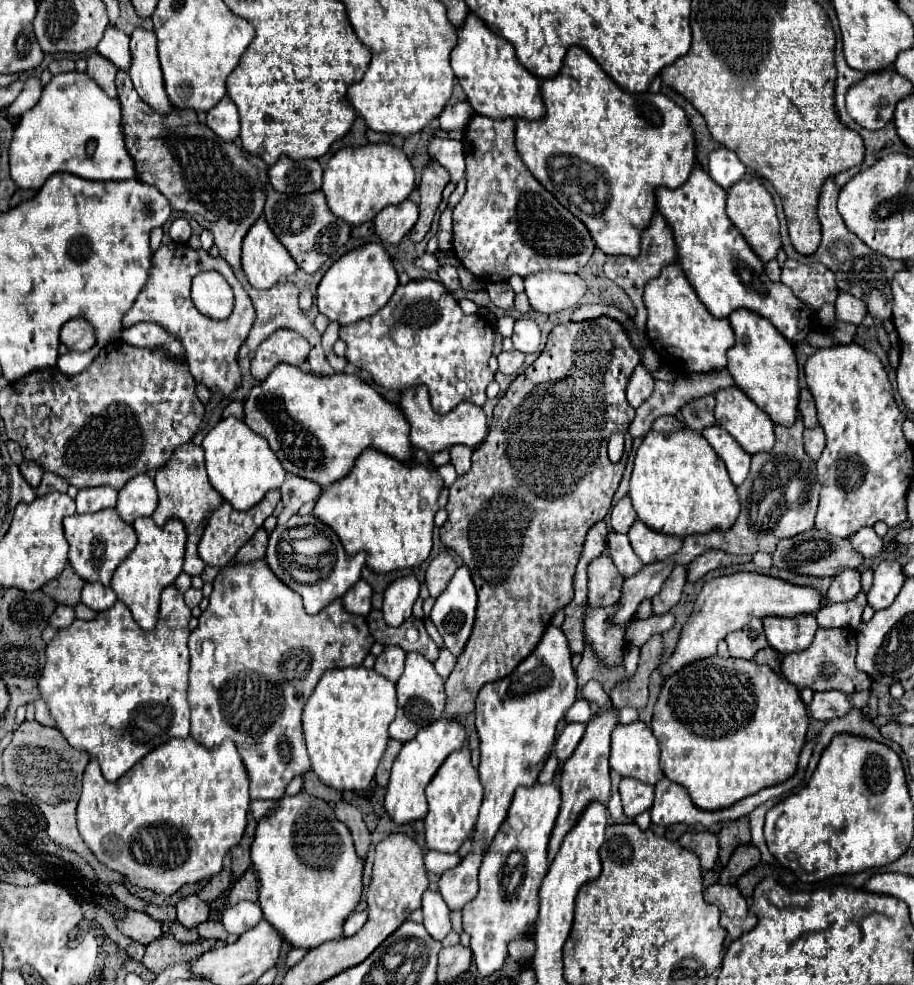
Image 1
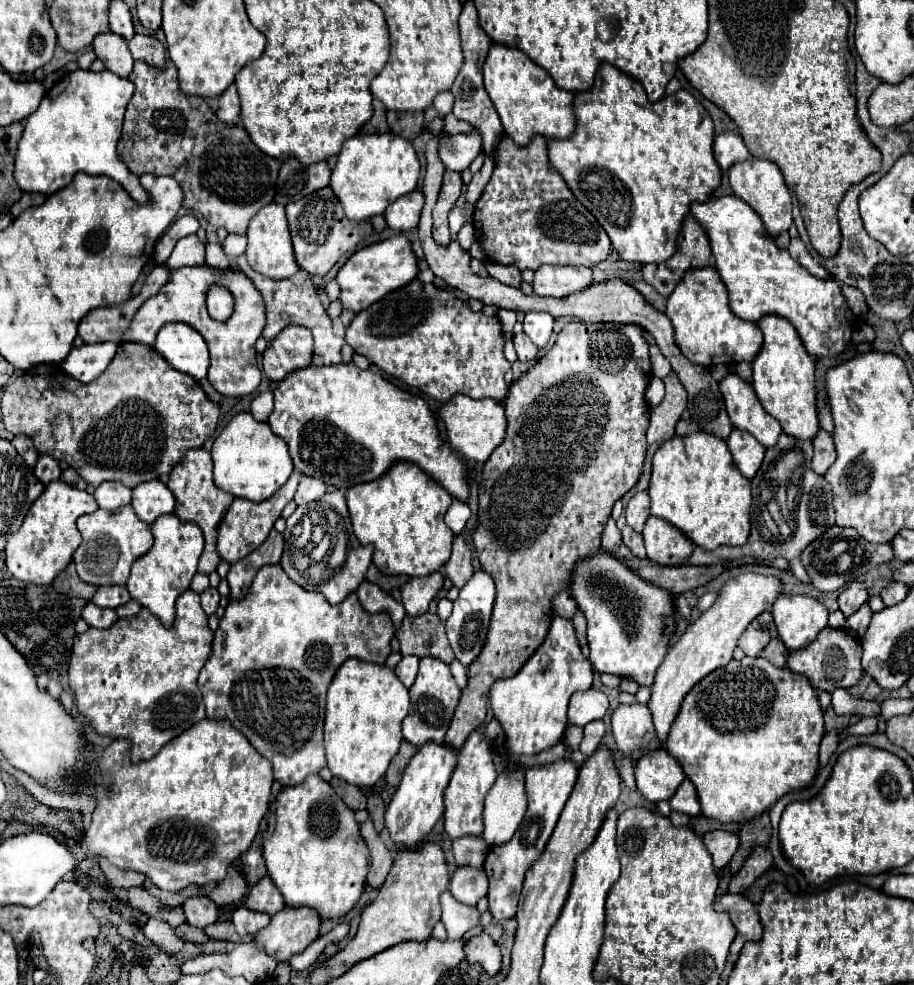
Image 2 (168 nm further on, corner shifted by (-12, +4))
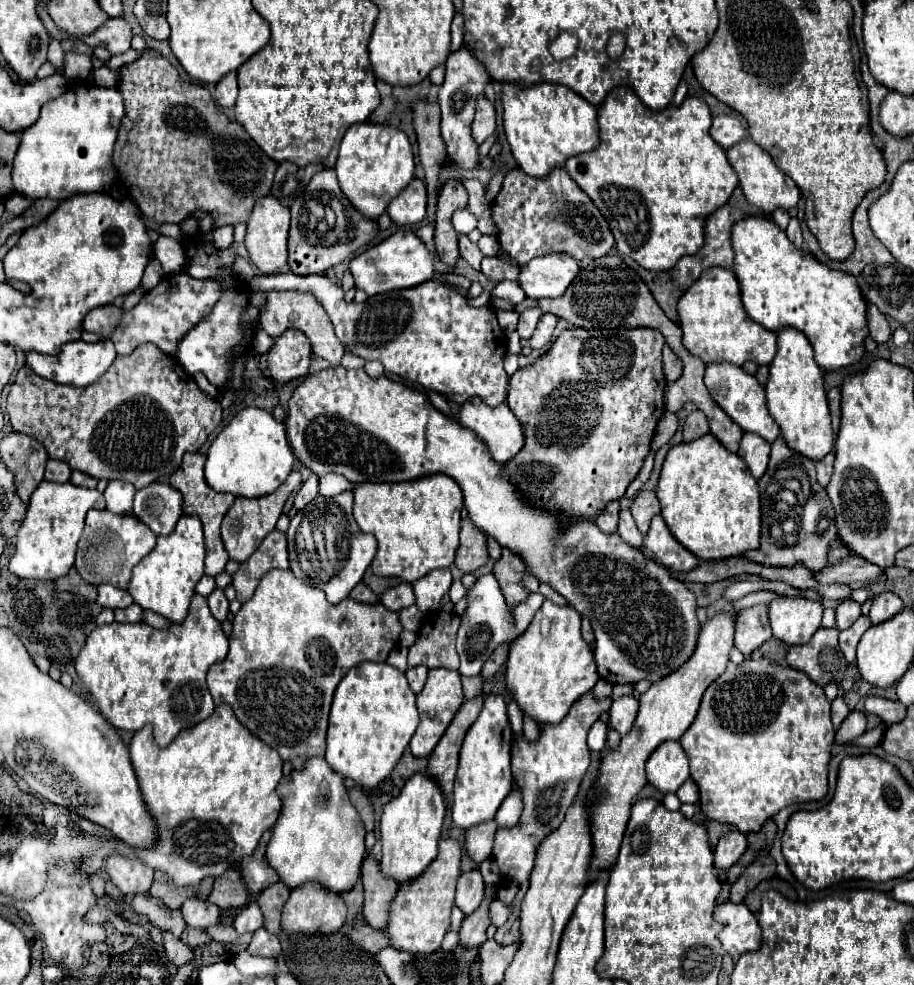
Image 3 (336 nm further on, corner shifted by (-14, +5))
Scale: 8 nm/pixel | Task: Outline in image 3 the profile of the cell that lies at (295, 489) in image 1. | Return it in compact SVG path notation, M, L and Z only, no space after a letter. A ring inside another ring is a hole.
M312 474L300 488L300 492L296 494L296 500L294 500L294 506L296 510L302 510L308 502L312 502L314 498L318 496L318 476Z

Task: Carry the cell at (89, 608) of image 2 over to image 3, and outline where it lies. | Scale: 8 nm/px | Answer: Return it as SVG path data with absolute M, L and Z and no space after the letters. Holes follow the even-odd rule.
M132 604L124 610L116 610L116 622L146 622L144 610L138 604Z

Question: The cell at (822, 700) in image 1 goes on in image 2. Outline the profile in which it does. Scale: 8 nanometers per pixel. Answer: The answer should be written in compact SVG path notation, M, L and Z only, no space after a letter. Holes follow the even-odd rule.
M836 689L832 693L832 709L836 711L836 715L872 717L872 715L880 713L880 703L854 697L848 689Z

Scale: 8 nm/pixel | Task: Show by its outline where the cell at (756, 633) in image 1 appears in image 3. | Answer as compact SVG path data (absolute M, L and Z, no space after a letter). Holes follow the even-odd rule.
M756 604L752 608L740 610L736 616L734 638L736 638L736 648L744 656L750 656L768 638L772 638L772 630L768 624L768 608L764 604Z

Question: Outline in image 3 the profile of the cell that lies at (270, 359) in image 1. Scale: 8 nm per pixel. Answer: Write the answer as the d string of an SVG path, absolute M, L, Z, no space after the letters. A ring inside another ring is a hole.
M286 330L274 340L268 352L268 372L278 384L302 378L308 374L310 366L310 340L300 330Z

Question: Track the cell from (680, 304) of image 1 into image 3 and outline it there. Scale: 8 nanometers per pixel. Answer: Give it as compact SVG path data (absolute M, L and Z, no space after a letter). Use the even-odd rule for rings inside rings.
M728 268L704 270L704 274L684 292L678 302L680 328L684 332L684 346L690 354L708 362L732 362L742 366L748 360L758 364L772 364L776 356L776 334L756 324L744 310L738 278Z

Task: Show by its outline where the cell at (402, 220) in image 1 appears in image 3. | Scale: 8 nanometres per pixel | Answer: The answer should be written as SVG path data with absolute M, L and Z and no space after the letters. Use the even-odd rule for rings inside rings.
M412 178L412 182L390 202L388 214L392 222L400 226L416 224L422 222L426 216L426 202L428 202L426 184L420 178Z

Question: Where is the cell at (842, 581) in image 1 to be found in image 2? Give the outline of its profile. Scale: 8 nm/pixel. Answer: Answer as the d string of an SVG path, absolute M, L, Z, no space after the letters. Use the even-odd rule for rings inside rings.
M854 581L850 583L846 589L840 591L838 595L838 603L840 603L840 611L850 617L852 613L856 613L860 609L860 605L868 599L868 589L864 583Z

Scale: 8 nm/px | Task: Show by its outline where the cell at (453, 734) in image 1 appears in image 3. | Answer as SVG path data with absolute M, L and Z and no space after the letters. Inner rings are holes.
M414 774L406 782L402 792L382 808L382 818L380 818L382 874L392 878L398 886L412 882L420 874L424 874L428 864L438 854L438 840L440 840L444 814L446 814L446 804L440 786L432 778L428 778L428 774Z

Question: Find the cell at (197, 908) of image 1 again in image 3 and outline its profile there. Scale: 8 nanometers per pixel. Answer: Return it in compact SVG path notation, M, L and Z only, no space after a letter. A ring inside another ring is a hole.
M198 898L186 900L180 910L182 910L182 916L184 916L186 924L192 926L192 928L206 930L208 926L214 926L220 918L220 910L214 904L198 900Z

